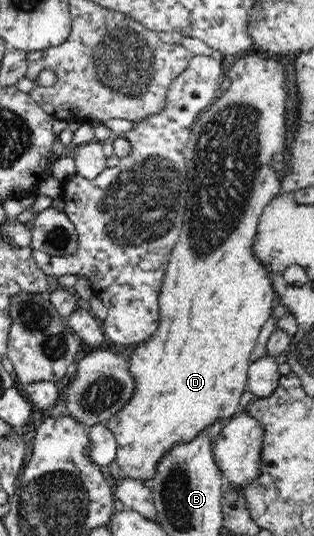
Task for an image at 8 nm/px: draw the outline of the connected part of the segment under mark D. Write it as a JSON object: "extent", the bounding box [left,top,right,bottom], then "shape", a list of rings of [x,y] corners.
{"extent":[108,54,291,484],"shape":[[[258,54],[242,55],[232,59],[233,65],[226,71],[227,77],[231,79],[229,89],[220,92],[215,103],[200,115],[192,126],[187,146],[184,149],[184,156],[187,167],[187,184],[188,197],[184,211],[184,220],[179,239],[176,247],[171,251],[169,263],[164,275],[163,283],[159,293],[159,327],[153,337],[146,341],[144,345],[139,346],[132,353],[129,359],[129,370],[131,370],[136,380],[135,391],[131,401],[108,420],[111,430],[117,437],[117,455],[115,461],[108,466],[108,477],[113,483],[126,477],[131,477],[145,481],[149,484],[152,481],[152,475],[155,471],[155,464],[163,455],[163,452],[171,447],[171,444],[177,442],[186,442],[193,439],[199,431],[211,425],[211,422],[217,417],[224,420],[229,419],[235,412],[239,411],[239,401],[241,395],[247,388],[248,384],[248,367],[250,366],[251,353],[255,349],[259,333],[265,325],[265,321],[273,314],[277,303],[277,295],[273,288],[273,272],[271,268],[253,252],[256,236],[258,235],[259,219],[263,215],[263,209],[281,195],[283,186],[281,186],[281,173],[273,169],[273,157],[283,155],[287,149],[287,112],[291,95],[289,95],[289,85],[287,85],[287,65],[281,63],[278,56],[263,58]]]}

